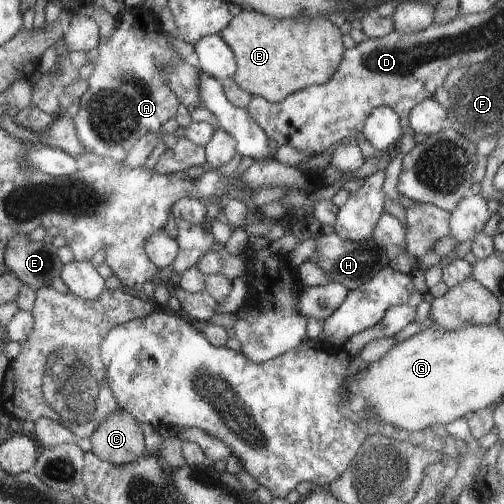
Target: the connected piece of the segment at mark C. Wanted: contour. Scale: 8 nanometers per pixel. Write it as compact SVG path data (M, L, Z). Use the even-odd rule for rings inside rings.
M121 409L99 422L88 439L91 454L115 466L129 464L146 454L139 423Z

